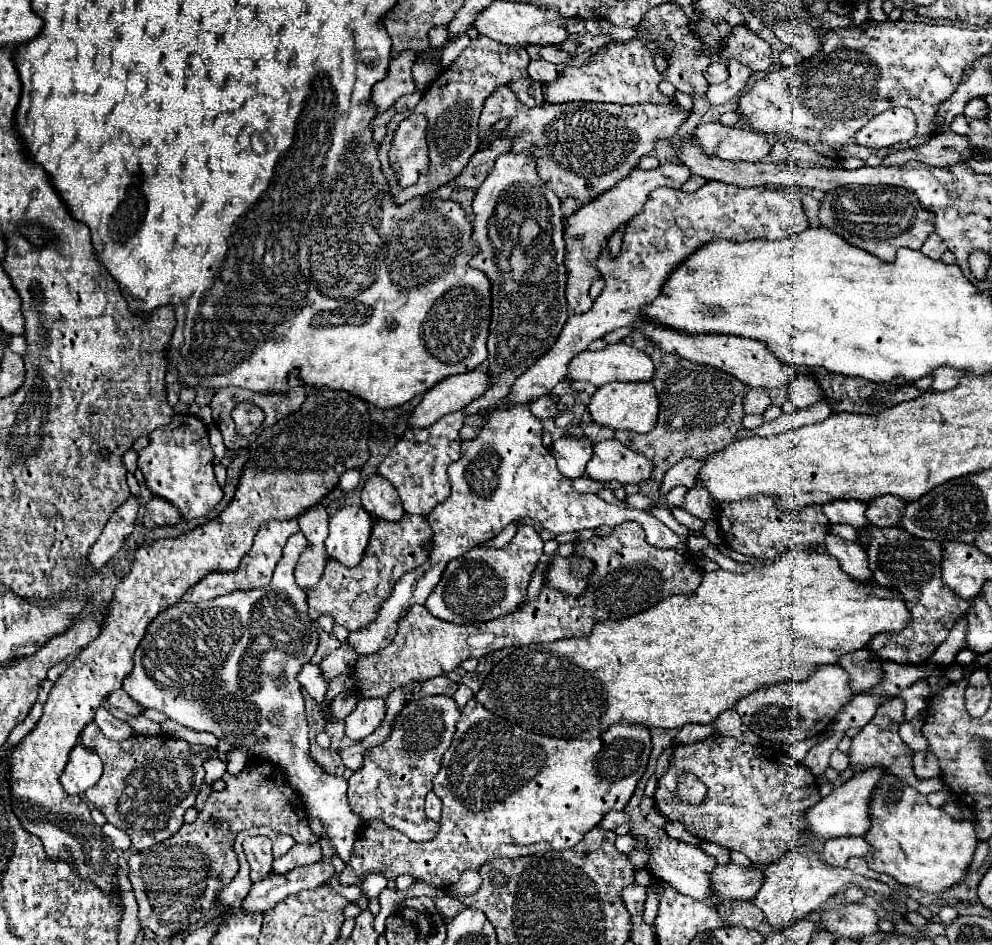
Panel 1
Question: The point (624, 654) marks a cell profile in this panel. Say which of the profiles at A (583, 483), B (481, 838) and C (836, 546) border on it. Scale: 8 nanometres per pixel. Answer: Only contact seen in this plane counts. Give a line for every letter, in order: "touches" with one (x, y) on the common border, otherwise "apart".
A: apart
B: touches (552, 736)
C: touches (845, 571)

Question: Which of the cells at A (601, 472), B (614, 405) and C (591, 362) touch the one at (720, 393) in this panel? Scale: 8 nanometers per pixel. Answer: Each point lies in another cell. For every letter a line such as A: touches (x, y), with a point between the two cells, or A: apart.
A: touches (637, 452)
B: touches (656, 420)
C: touches (644, 353)

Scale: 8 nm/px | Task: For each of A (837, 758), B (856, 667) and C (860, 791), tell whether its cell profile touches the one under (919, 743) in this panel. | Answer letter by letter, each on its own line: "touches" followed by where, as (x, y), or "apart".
A: apart
B: apart
C: apart

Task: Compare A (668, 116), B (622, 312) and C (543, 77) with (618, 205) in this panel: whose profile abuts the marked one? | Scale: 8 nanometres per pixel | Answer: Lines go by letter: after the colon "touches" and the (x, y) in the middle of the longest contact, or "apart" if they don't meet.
A: touches (611, 187)
B: touches (647, 199)
C: apart

